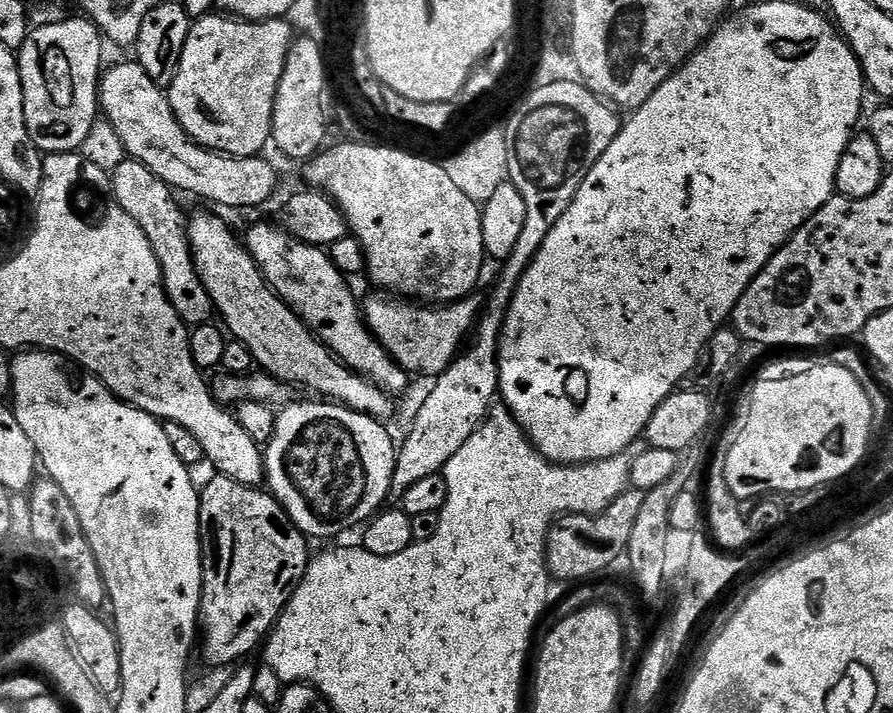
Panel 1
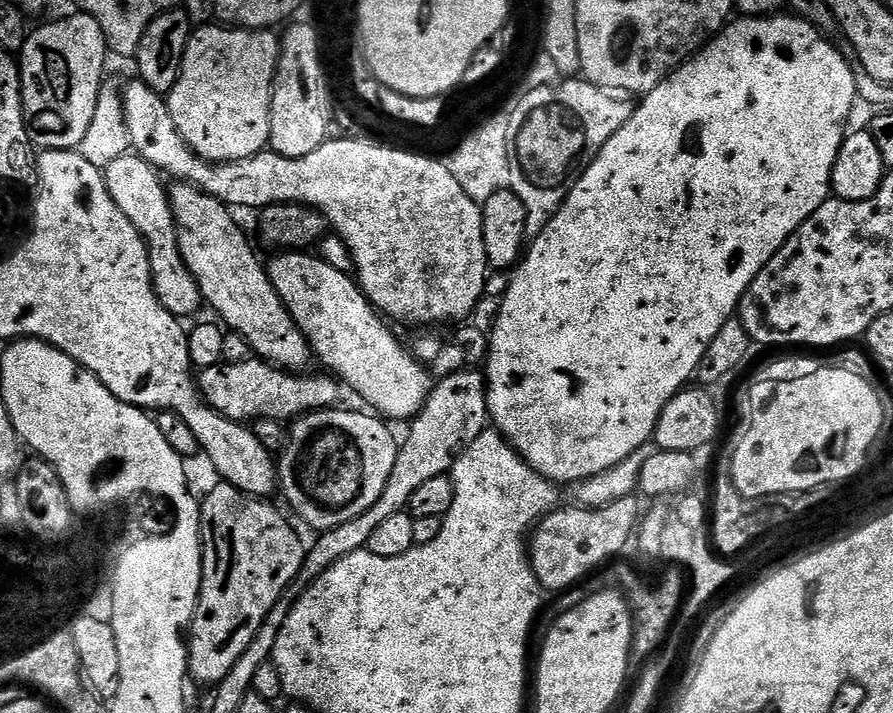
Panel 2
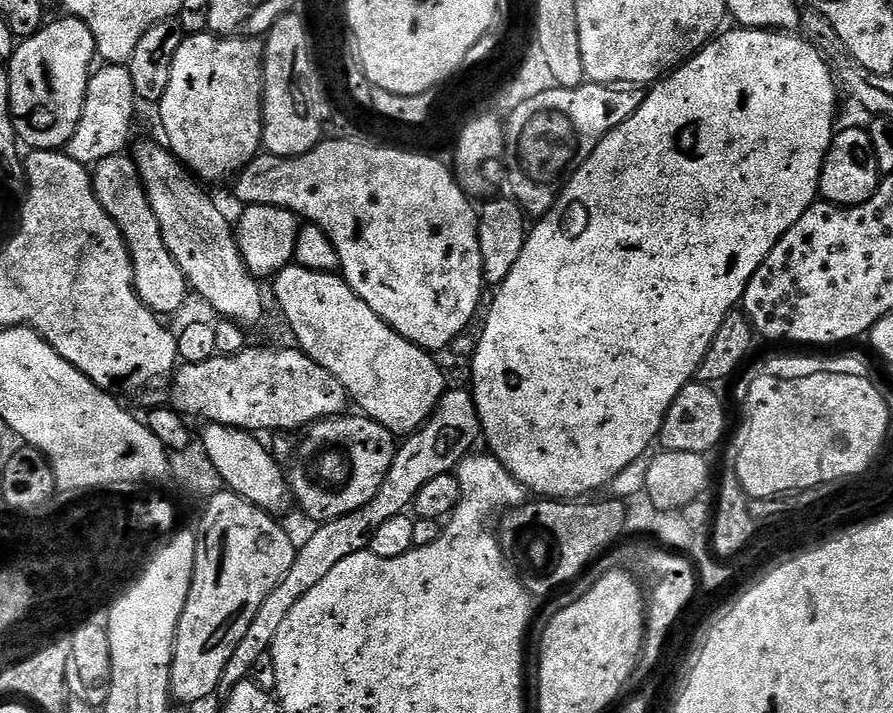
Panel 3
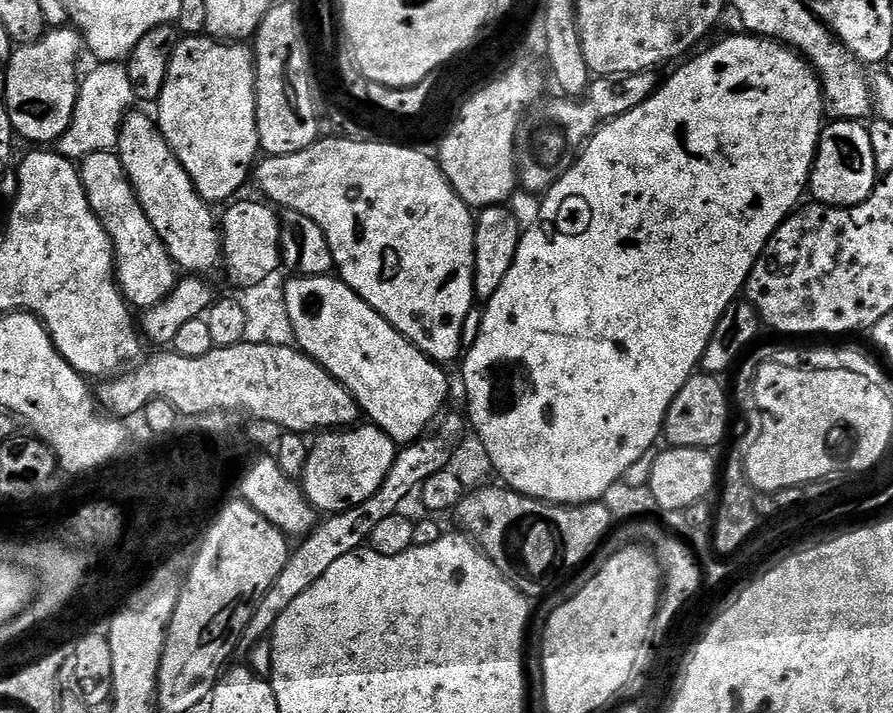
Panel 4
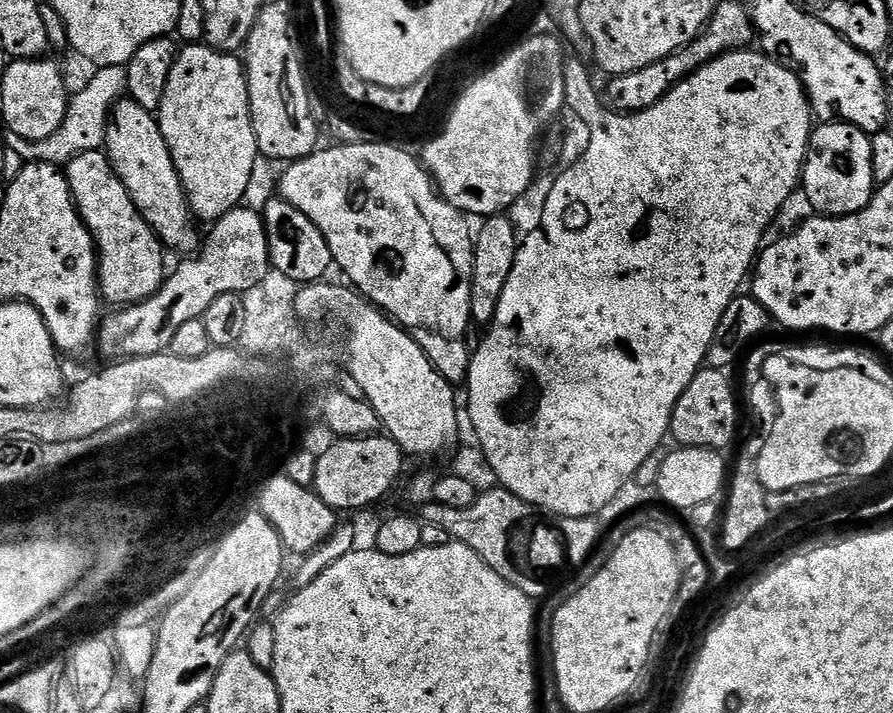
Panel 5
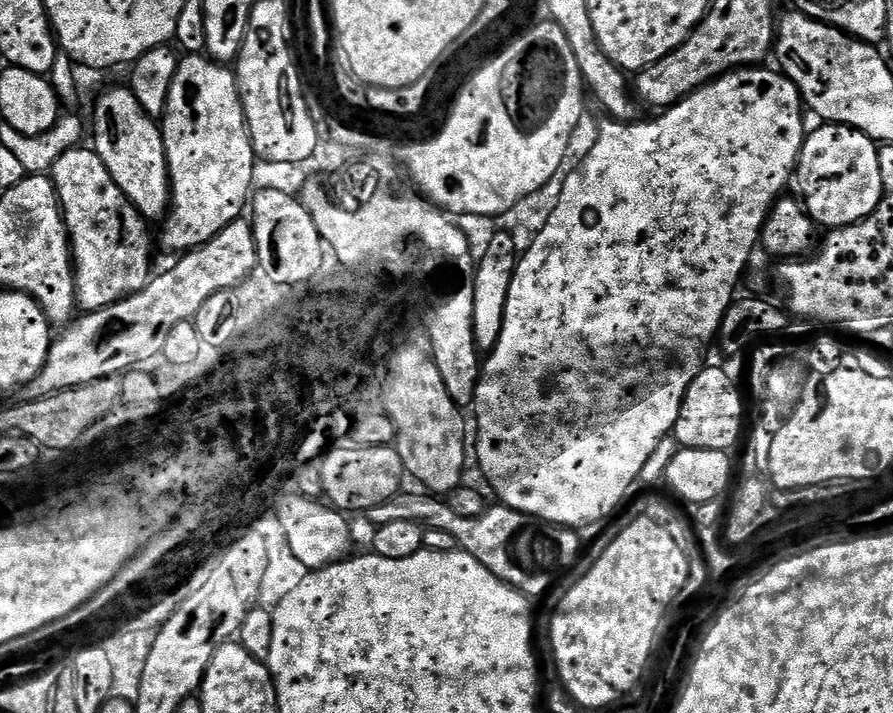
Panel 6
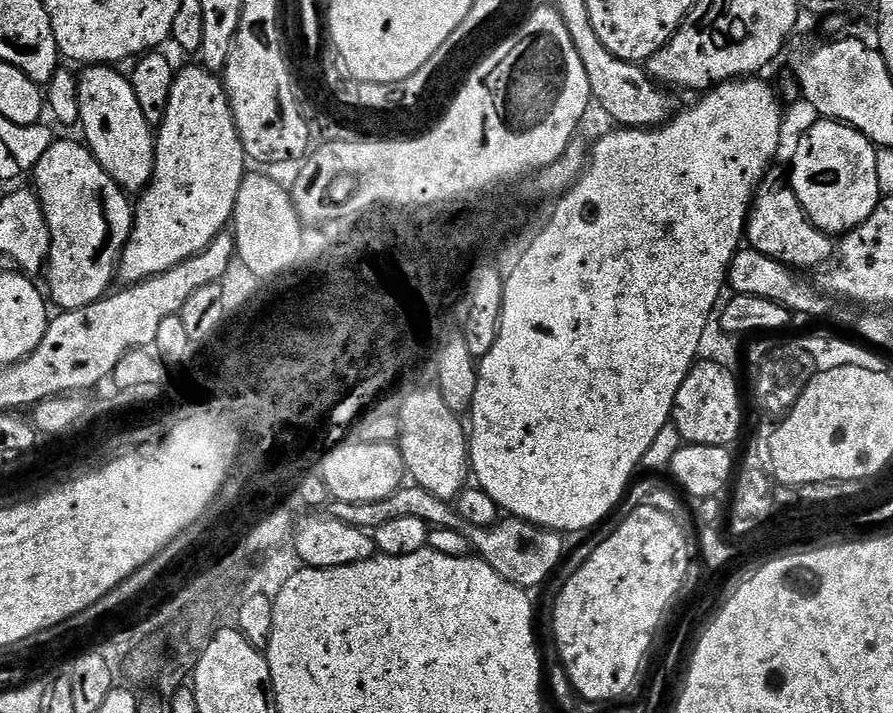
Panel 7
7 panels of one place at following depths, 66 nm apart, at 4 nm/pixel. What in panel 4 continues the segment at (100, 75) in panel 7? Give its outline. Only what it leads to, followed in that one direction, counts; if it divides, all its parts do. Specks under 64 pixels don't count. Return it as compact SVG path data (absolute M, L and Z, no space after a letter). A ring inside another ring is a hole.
M133 110L124 117L120 128L118 155L136 192L150 226L158 230L158 238L166 246L177 269L188 274L208 274L222 264L222 228L213 209L198 194L190 174L178 162L174 150L160 133L160 125L151 115Z

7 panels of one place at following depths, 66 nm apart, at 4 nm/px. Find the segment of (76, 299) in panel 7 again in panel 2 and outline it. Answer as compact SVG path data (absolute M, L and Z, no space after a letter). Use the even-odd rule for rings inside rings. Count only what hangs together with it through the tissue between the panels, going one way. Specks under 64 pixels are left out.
M129 154L110 162L110 166L106 166L102 171L106 188L110 190L110 198L114 198L114 206L118 206L118 209L122 210L122 214L126 214L126 218L130 218L134 230L138 230L138 234L144 240L144 245L148 247L148 257L152 267L152 285L162 302L162 306L173 312L177 318L194 315L199 308L202 308L200 287L190 274L190 270L180 253L180 247L176 241L176 223L172 217L172 205L168 203L166 184L164 188L163 182L160 181L162 179L161 173L146 163L141 156L135 154Z

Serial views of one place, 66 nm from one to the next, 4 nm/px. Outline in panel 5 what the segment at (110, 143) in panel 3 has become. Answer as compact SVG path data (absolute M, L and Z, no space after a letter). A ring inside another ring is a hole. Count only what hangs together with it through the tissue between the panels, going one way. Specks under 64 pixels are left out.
M125 66L96 68L89 78L88 85L80 93L73 95L68 102L68 113L62 126L45 140L23 140L18 134L8 132L7 147L17 152L24 162L39 162L67 166L71 160L87 152L98 152L104 148L104 133L110 123L112 109L125 99L128 90L128 69Z

